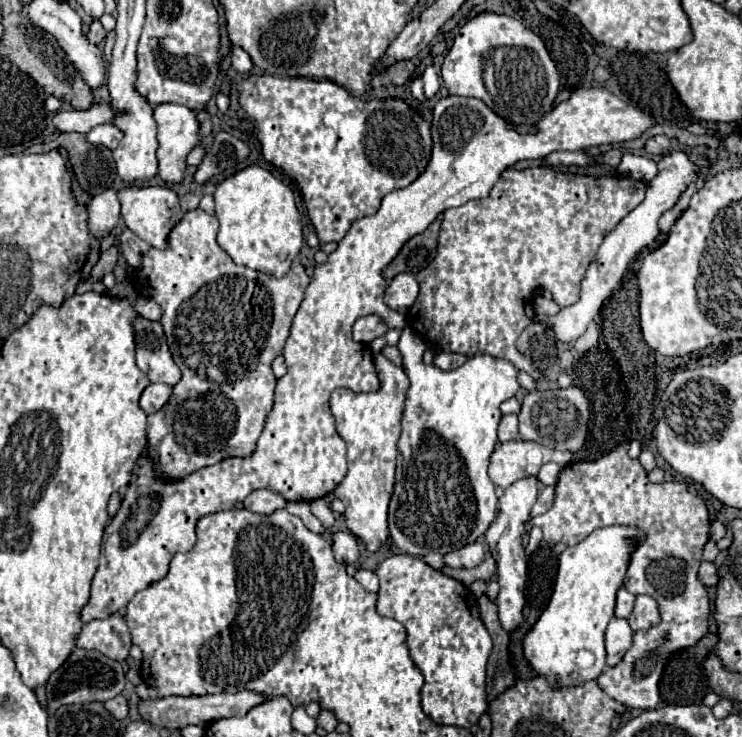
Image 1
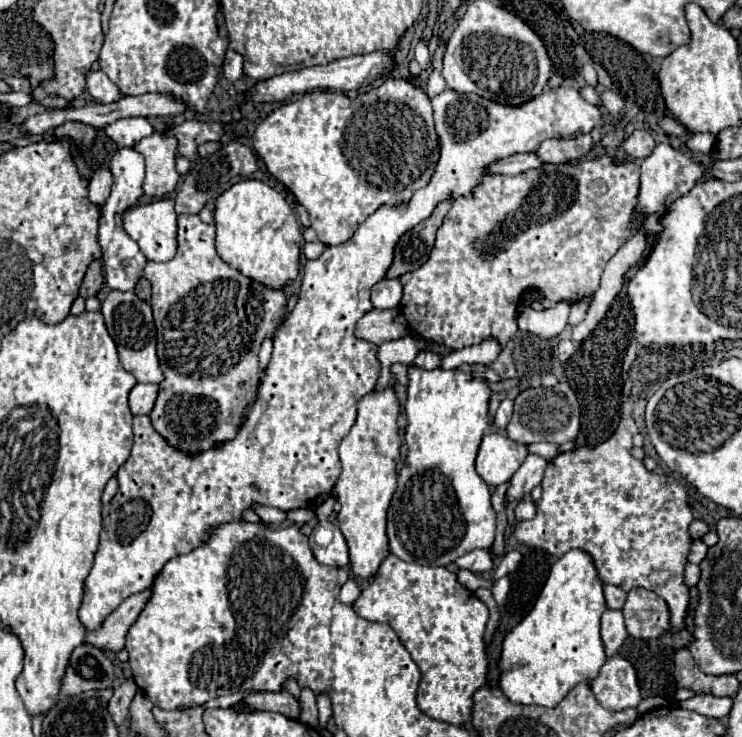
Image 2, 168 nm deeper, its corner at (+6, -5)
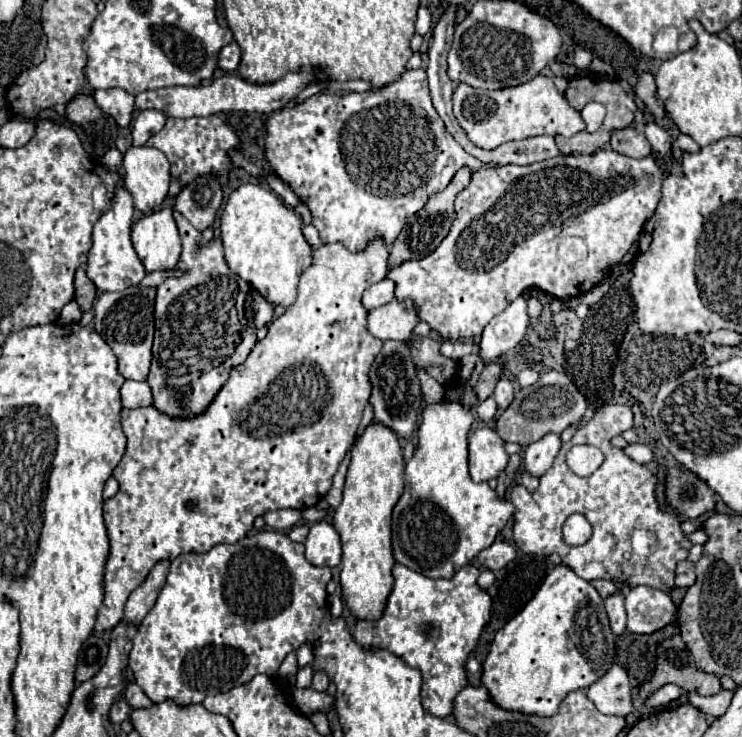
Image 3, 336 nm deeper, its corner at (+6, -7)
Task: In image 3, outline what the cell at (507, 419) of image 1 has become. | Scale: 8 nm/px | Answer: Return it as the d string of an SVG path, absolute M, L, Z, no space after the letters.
M506 376L500 378L500 382L498 382L496 390L494 390L494 400L496 400L496 404L498 404L500 410L506 410L506 406L510 406L510 402L514 400L512 382Z

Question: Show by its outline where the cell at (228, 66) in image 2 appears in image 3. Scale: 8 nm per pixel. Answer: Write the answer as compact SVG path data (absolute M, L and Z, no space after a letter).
M230 42L228 46L222 48L220 56L218 56L218 66L224 70L224 72L234 72L240 64L240 48L236 42Z

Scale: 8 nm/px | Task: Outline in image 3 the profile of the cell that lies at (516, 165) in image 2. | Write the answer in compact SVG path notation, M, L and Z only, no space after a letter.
M422 68L408 70L398 80L370 92L352 92L344 96L316 94L300 104L274 112L266 122L264 156L272 172L308 206L312 226L320 232L322 244L340 242L350 252L362 250L366 242L376 236L392 244L406 224L406 218L426 206L432 194L444 190L456 170L468 166L470 172L476 172L486 166L478 162L478 158L466 154L444 128L442 118L432 106L426 72Z

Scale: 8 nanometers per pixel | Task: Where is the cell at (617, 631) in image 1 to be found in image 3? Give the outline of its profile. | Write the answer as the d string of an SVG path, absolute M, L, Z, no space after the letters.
M610 596L604 600L604 608L610 620L610 628L614 636L620 636L626 630L626 610L624 610L624 596Z

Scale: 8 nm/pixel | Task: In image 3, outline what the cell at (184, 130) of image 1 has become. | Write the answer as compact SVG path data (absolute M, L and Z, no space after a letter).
M130 146L124 154L124 186L134 196L134 206L150 214L162 206L170 186L170 162L152 146Z

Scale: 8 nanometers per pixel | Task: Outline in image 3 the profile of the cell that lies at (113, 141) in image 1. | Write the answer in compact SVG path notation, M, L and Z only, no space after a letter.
M144 110L138 112L130 124L130 134L132 134L132 144L134 146L144 146L150 136L154 136L158 130L164 128L166 116L158 110Z

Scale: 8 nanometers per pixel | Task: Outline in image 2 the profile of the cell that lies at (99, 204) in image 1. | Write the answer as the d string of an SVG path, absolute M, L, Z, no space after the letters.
M102 168L98 172L94 172L92 180L90 180L90 200L94 204L104 204L106 196L110 196L110 186L112 186L112 172L108 168Z

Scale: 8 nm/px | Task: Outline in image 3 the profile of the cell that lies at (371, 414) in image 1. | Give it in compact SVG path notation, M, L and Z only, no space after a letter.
M378 422L368 424L368 428L356 436L352 448L350 448L350 466L346 474L344 484L344 500L334 512L334 528L338 530L342 538L342 570L340 570L340 586L342 594L346 598L346 606L354 612L356 618L374 620L382 614L384 602L392 590L394 578L392 578L392 546L390 546L390 516L392 508L398 502L402 490L404 490L404 460L402 460L402 446L394 430L386 430L386 426L378 426Z

